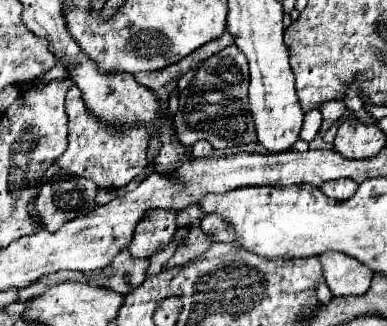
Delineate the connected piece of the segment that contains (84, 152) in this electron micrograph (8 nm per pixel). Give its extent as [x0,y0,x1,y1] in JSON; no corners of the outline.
[56,87,150,189]

